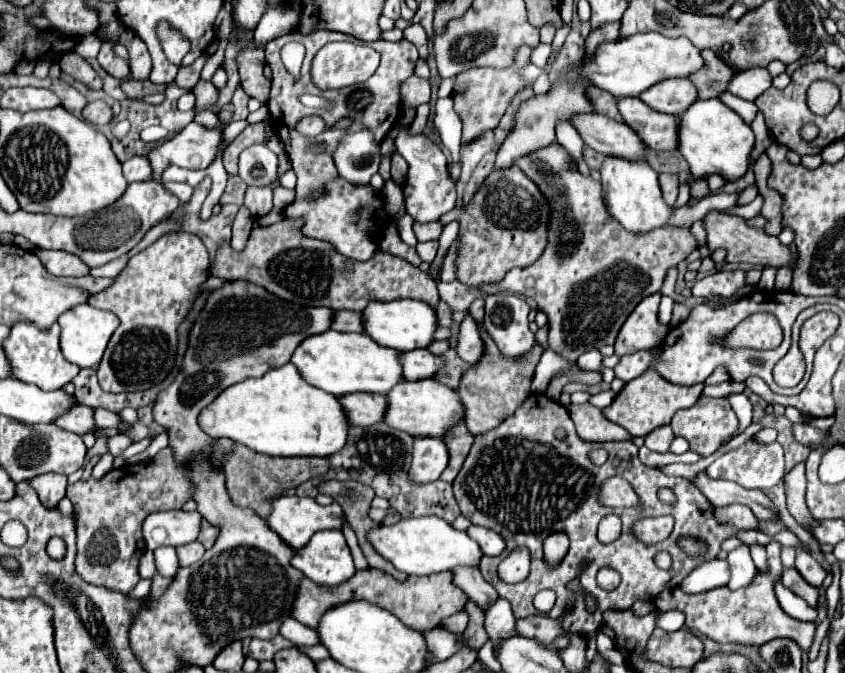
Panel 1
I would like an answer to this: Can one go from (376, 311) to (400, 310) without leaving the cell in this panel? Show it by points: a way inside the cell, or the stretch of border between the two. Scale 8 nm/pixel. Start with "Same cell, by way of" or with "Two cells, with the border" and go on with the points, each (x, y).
Same cell, by way of (388, 308)

